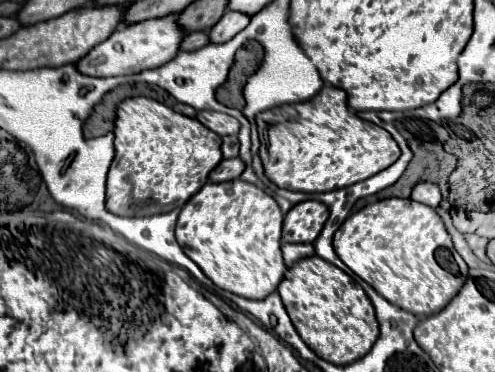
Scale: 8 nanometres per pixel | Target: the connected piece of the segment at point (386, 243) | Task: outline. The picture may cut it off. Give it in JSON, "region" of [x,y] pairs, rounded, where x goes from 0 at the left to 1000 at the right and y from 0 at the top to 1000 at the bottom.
{"region":[[[780,532],[752,554],[731,559],[715,581],[699,586],[695,602],[675,629],[675,672],[683,694],[735,758],[743,758],[768,796],[776,796],[784,812],[808,823],[812,833],[824,833],[840,849],[869,849],[877,839],[889,839],[913,796],[925,790],[941,747],[933,737],[913,737],[905,715],[893,715],[885,704],[885,677],[917,677],[913,645],[897,613],[893,586],[877,570],[877,559],[861,548],[832,543],[828,532]]]}

